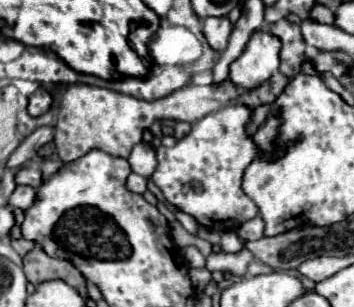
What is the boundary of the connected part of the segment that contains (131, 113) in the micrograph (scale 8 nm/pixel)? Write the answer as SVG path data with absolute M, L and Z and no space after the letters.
M226 79L210 85L186 85L172 95L158 101L140 101L130 95L122 95L112 89L102 89L86 83L58 85L52 91L56 101L56 153L62 161L74 161L86 155L90 149L102 149L114 157L128 157L132 147L142 141L144 131L158 119L174 119L196 123L208 113L216 113L220 107L228 107L238 99L238 87Z

